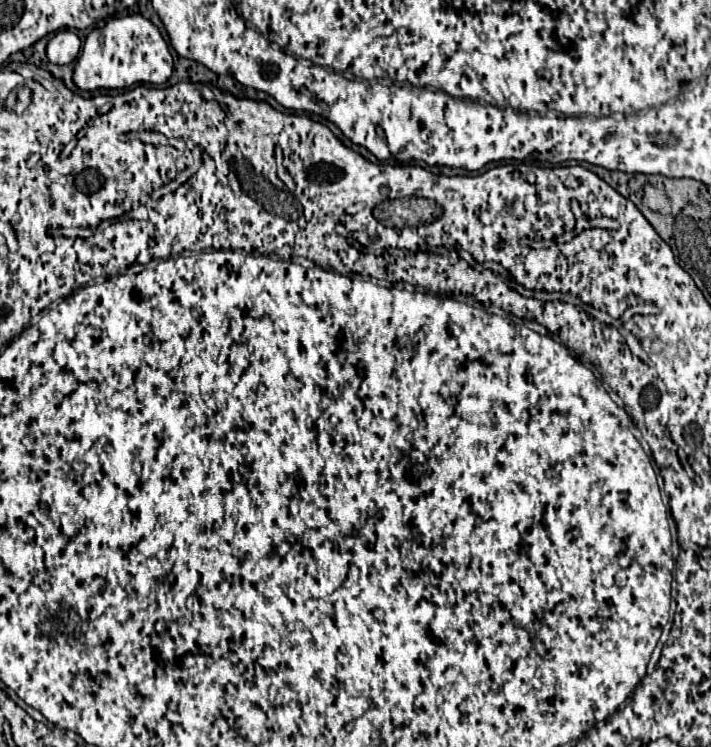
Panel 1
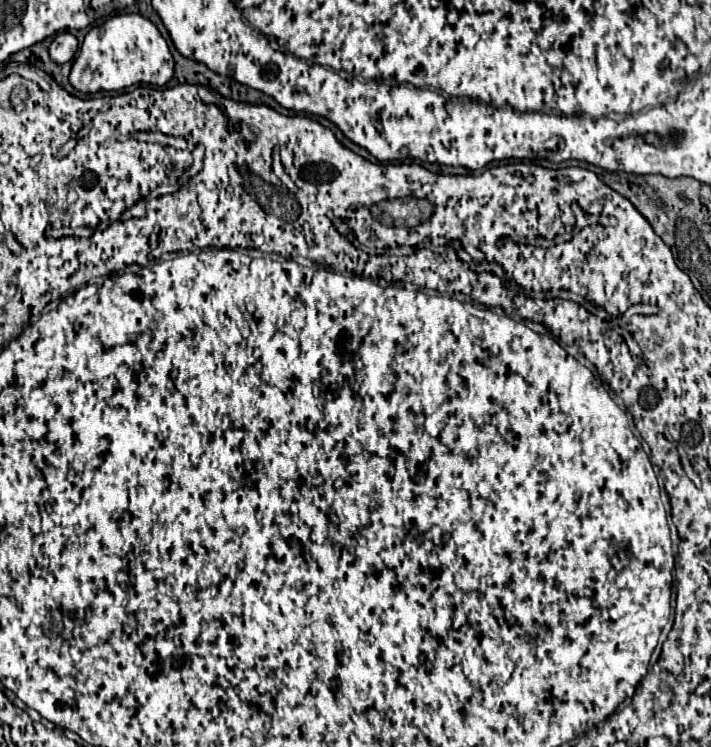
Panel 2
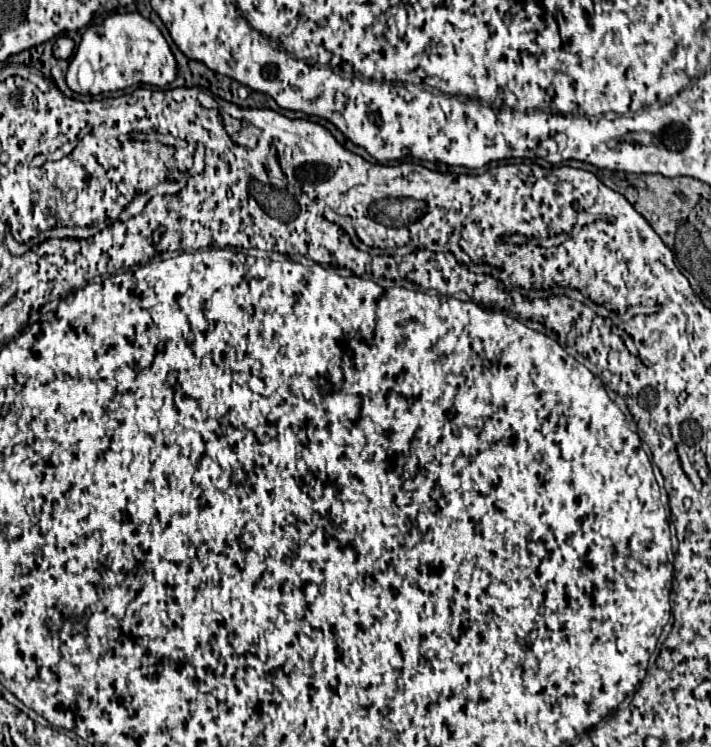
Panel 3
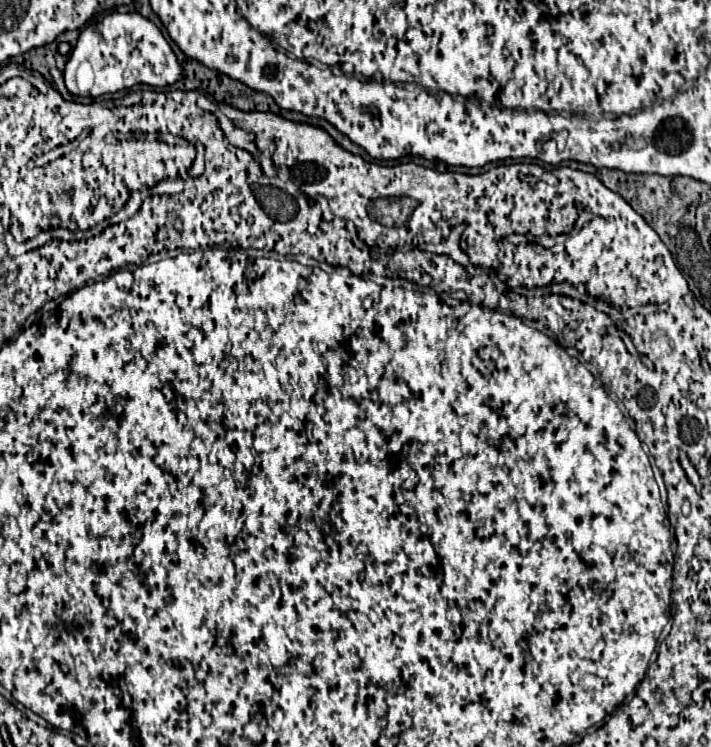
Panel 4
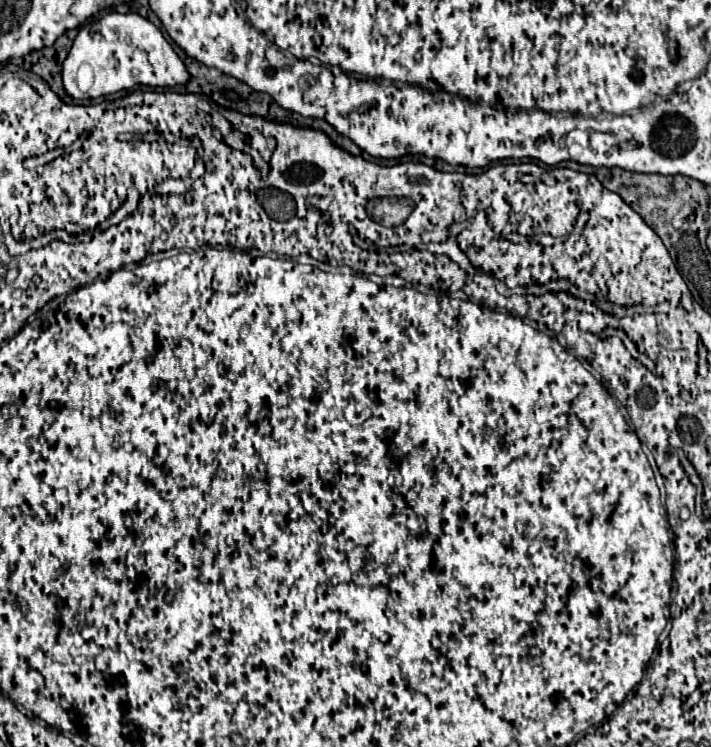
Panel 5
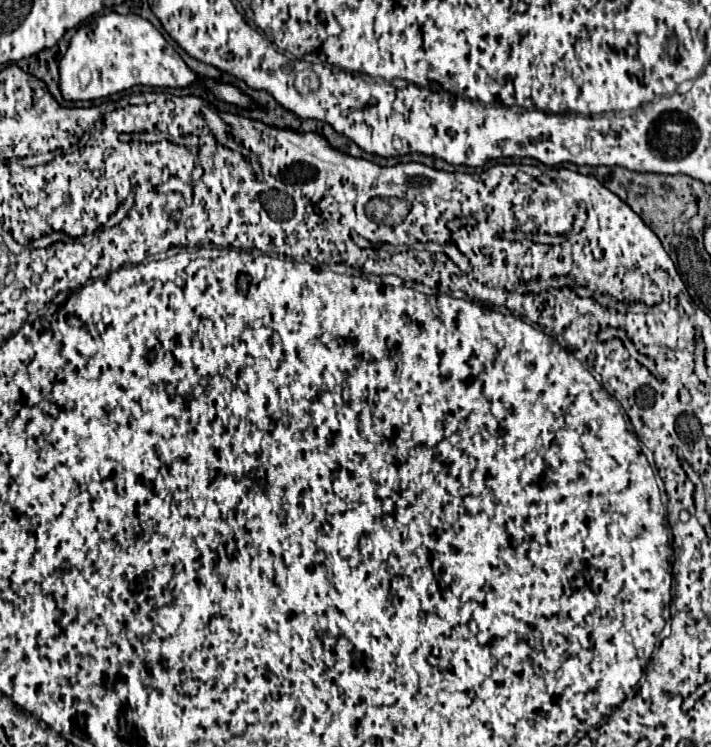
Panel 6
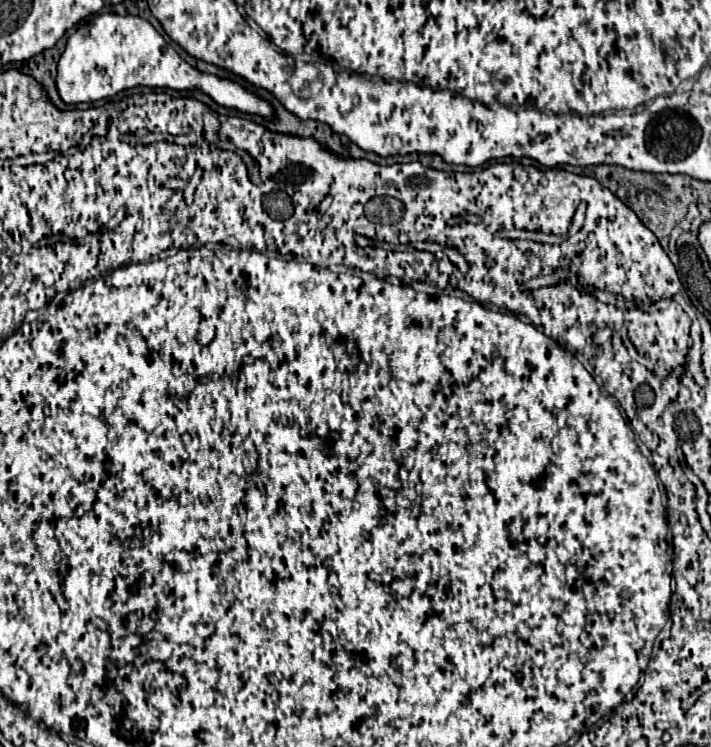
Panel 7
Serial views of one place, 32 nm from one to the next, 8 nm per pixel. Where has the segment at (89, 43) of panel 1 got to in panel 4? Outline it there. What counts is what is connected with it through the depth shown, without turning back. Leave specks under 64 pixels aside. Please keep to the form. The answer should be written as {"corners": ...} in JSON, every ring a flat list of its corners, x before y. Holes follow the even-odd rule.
{"corners":[[111,12,100,24,88,24,80,30,78,42,64,68,64,84,70,94,90,98,132,88,134,84,148,84,154,88,172,86,184,78,184,70,174,52,170,52,170,44,150,20,137,12]]}

